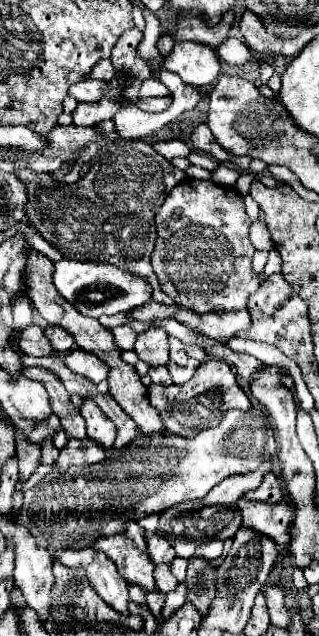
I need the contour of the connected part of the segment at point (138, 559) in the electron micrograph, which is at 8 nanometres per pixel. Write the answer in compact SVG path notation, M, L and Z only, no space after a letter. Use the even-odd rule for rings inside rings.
M131 521L127 533L119 537L105 537L95 541L93 549L103 551L115 565L119 575L131 585L139 585L145 593L157 591L153 577L153 561L147 553L145 529Z

